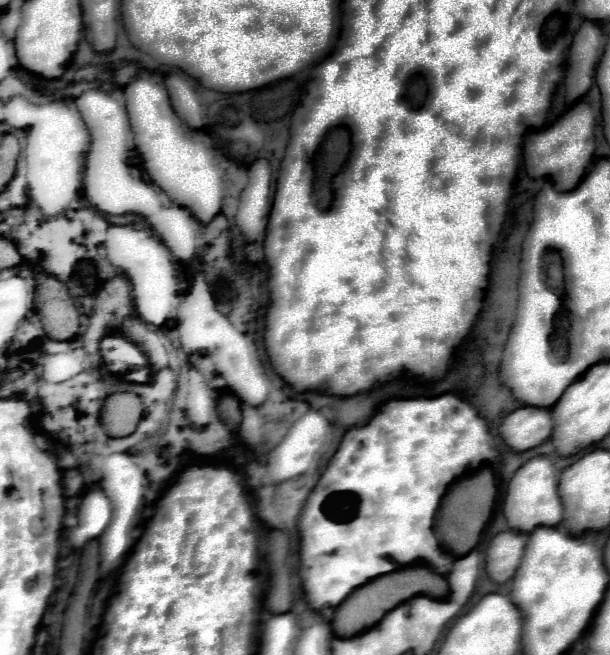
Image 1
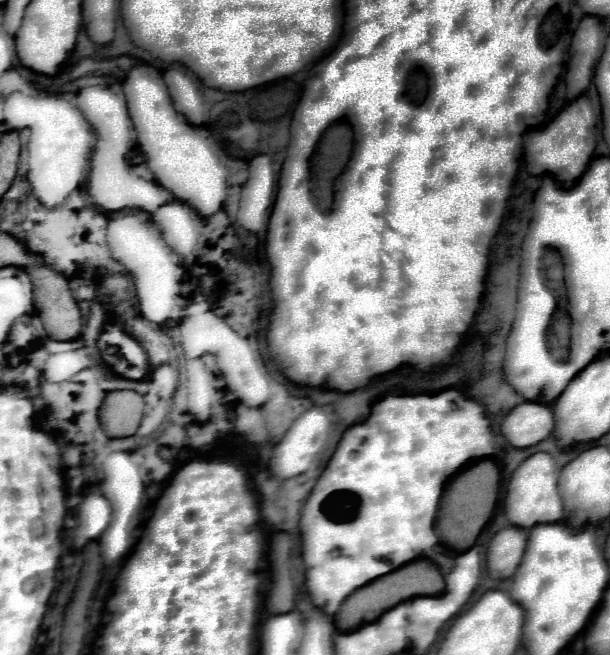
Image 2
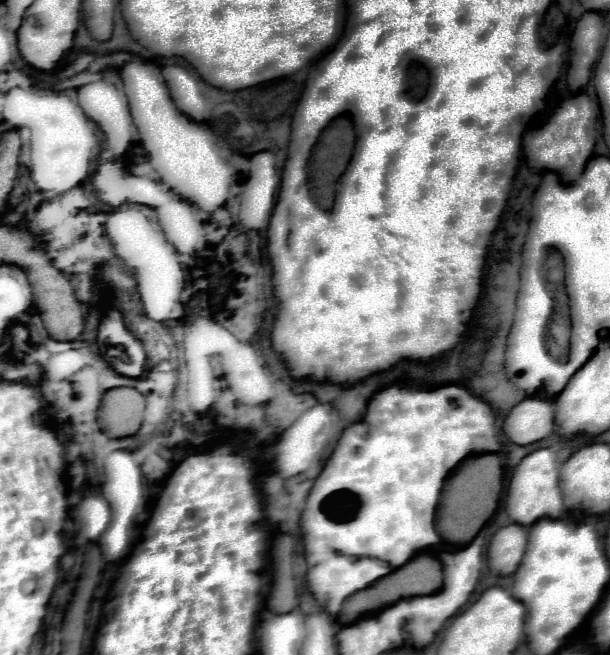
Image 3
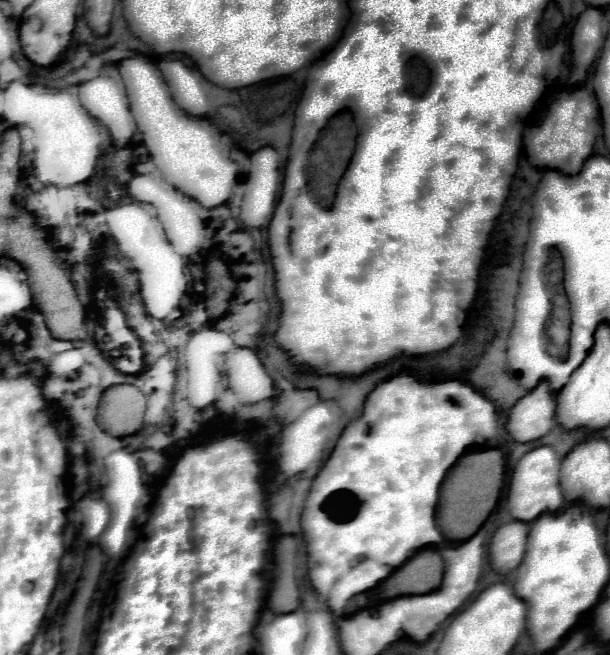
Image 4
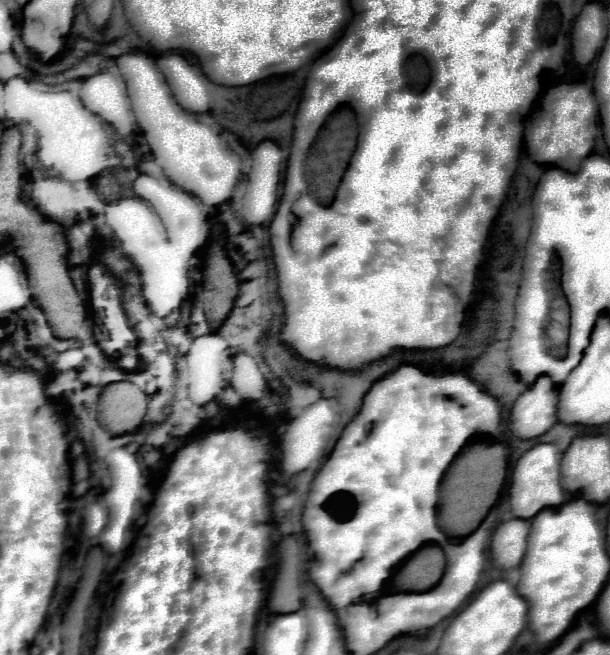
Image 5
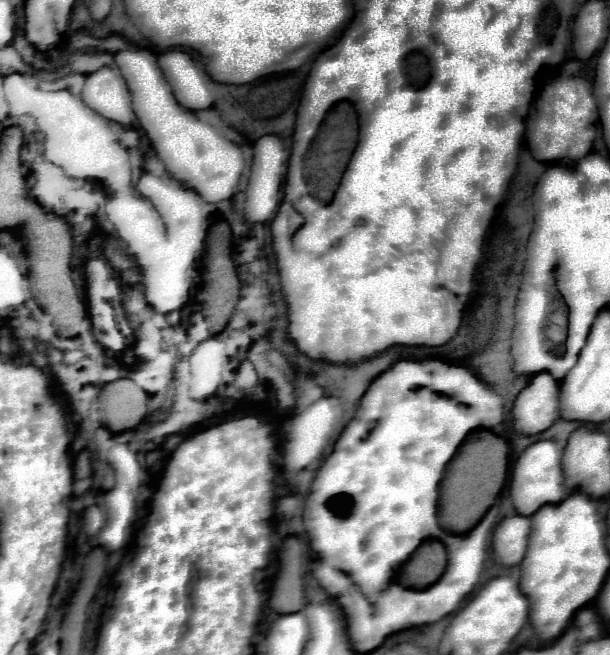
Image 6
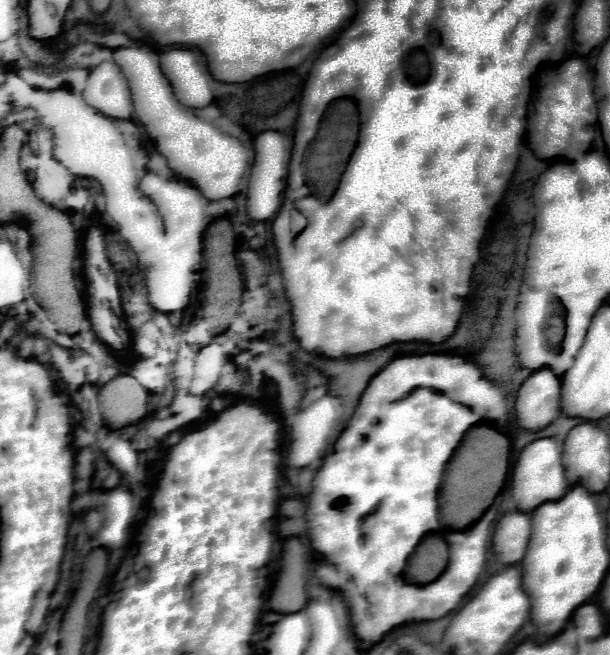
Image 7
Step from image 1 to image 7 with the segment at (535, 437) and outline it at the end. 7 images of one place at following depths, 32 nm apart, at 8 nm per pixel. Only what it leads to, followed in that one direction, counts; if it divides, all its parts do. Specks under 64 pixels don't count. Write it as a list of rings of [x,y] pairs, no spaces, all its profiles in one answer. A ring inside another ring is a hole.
[[[552,370],[532,372],[516,396],[516,420],[522,430],[538,432],[560,416],[560,380]]]

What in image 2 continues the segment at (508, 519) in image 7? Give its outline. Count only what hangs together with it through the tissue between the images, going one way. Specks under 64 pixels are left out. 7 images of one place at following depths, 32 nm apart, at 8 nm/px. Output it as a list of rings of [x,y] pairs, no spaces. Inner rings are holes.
[[[504,528],[500,530],[488,546],[488,572],[494,580],[508,580],[516,572],[524,548],[526,548],[528,532],[522,528]]]

